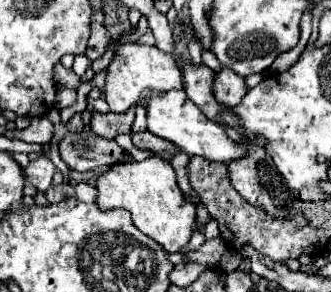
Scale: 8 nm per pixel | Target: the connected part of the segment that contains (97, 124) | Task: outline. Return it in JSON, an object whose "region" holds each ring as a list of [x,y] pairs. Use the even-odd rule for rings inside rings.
{"region":[[[135,107],[127,109],[127,113],[121,113],[121,115],[115,115],[115,113],[103,115],[103,113],[93,111],[91,129],[99,137],[115,139],[115,135],[119,135],[119,133],[131,133],[133,121],[135,121]]]}

